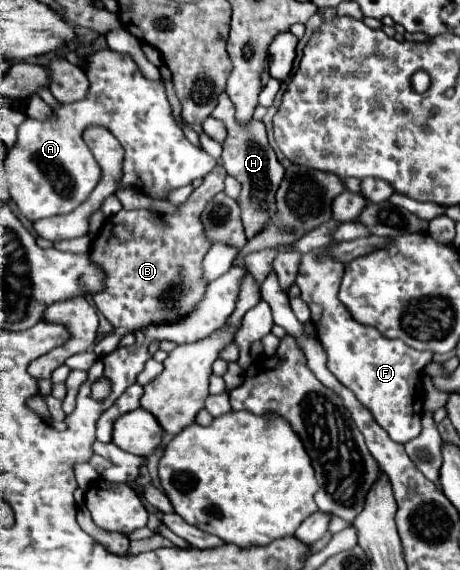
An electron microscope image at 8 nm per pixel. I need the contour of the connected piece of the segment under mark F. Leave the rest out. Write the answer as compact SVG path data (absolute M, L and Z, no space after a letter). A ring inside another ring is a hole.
M320 249L302 255L296 277L300 297L312 311L316 337L328 355L326 367L330 373L356 395L356 399L374 415L376 423L390 435L390 439L404 445L416 439L422 431L420 421L424 413L424 391L420 371L432 361L432 353L412 349L400 339L386 339L374 327L356 323L338 299L342 273L344 265L338 261L334 263L332 257L320 257Z

